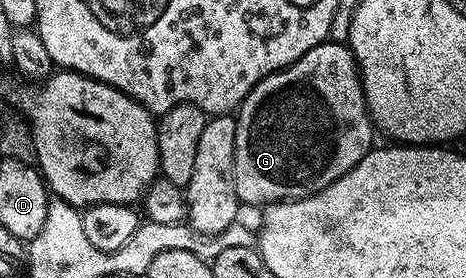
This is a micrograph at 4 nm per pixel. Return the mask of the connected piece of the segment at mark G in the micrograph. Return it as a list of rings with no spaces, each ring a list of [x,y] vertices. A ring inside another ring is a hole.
[[[326,41],[315,45],[315,49],[307,49],[299,61],[259,81],[259,85],[255,85],[241,102],[235,115],[233,180],[237,198],[242,204],[268,205],[285,203],[289,199],[306,199],[339,181],[339,177],[359,165],[374,146],[375,128],[369,117],[361,72],[357,69],[353,50],[344,42],[333,42]]]

